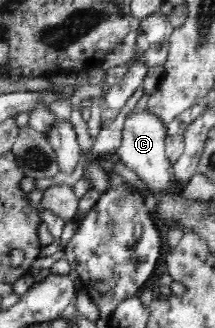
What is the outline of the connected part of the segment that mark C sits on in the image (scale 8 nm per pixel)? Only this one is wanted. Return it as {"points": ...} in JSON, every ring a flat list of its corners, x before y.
{"points":[[133,109,126,116,122,133,123,139,118,149,122,162,132,168,149,188,165,189,171,184,172,164,166,155,167,125,161,121,161,117,153,115,149,109,141,113,134,113]]}

